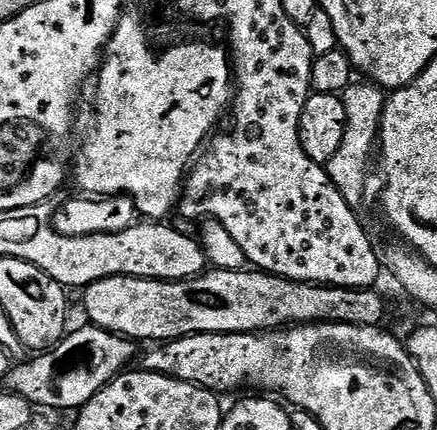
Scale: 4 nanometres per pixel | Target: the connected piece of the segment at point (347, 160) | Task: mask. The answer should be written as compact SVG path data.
M369 80L351 81L349 88L340 95L346 113L346 127L344 128L344 144L332 156L332 160L325 163L326 172L332 184L344 196L350 206L361 207L362 197L366 194L366 181L370 178L370 157L375 157L376 147L380 142L378 125L386 107L387 91L380 86L375 86Z

